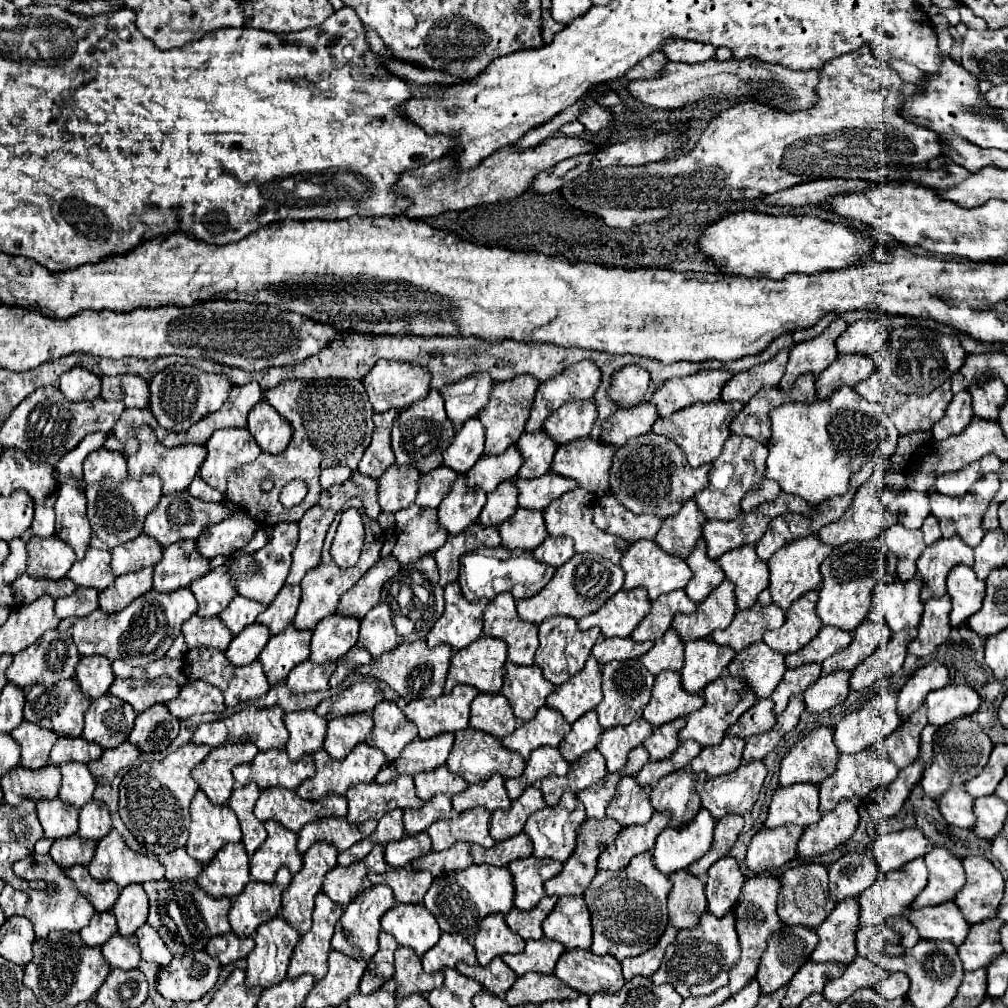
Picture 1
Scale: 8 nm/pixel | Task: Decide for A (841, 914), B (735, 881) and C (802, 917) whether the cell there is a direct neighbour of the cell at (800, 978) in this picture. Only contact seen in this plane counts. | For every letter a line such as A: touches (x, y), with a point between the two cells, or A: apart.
A: touches (828, 960)
B: apart
C: apart

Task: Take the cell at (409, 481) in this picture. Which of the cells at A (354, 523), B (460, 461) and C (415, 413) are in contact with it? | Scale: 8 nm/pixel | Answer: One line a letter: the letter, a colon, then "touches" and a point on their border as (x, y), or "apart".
A: apart
B: apart
C: touches (409, 464)

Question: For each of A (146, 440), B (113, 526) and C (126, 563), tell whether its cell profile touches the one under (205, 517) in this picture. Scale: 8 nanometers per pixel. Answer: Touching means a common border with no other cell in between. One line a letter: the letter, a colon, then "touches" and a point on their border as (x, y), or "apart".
A: touches (174, 492)
B: touches (150, 512)
C: touches (154, 539)

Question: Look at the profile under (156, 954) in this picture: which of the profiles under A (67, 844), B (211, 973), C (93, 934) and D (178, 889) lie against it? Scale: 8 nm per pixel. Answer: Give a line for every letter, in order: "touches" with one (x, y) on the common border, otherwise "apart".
A: apart
B: touches (169, 962)
C: apart
D: touches (160, 937)

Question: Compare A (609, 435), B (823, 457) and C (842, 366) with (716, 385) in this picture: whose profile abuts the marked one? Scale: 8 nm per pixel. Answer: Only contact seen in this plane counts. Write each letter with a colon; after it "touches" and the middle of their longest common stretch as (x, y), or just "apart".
A: touches (655, 406)
B: apart
C: apart

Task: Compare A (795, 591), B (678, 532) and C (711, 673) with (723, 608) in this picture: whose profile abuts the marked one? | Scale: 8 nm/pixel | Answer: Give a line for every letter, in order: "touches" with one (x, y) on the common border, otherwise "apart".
A: apart
B: apart
C: touches (697, 638)

